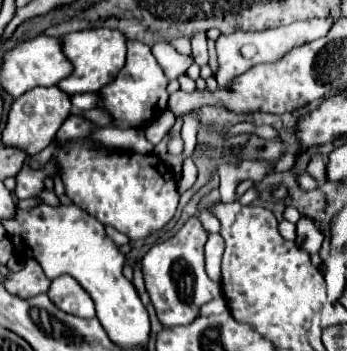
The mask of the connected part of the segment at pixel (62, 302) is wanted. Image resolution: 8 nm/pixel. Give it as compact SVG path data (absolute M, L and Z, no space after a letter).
M63 275L63 277L57 277L53 279L51 283L51 289L47 293L53 303L65 311L65 313L71 313L71 315L77 315L77 317L95 317L95 305L93 305L93 299L89 297L89 293L69 275Z

